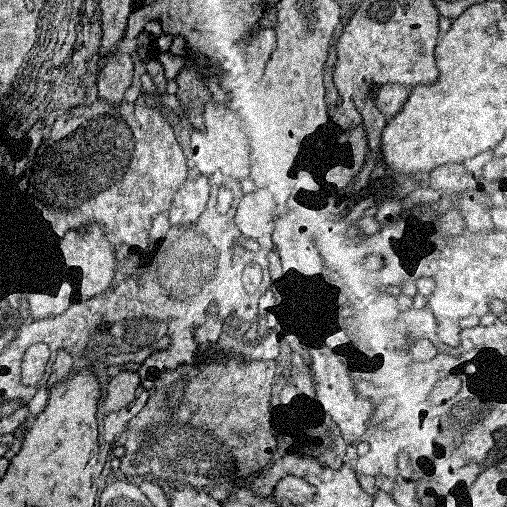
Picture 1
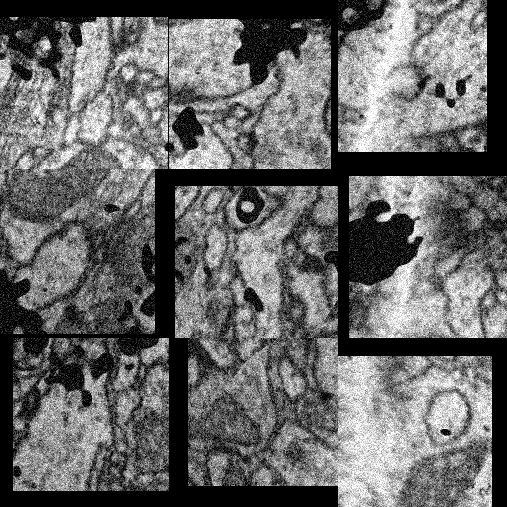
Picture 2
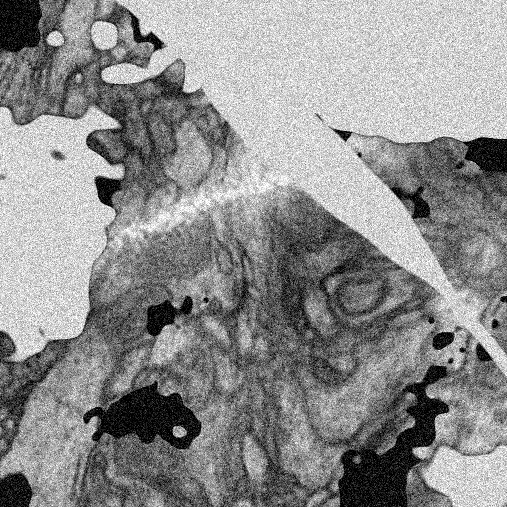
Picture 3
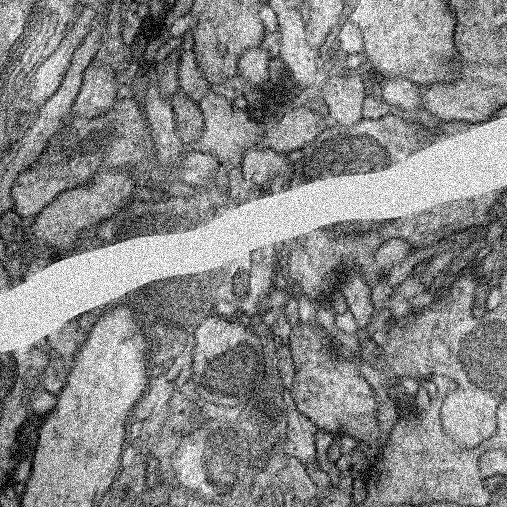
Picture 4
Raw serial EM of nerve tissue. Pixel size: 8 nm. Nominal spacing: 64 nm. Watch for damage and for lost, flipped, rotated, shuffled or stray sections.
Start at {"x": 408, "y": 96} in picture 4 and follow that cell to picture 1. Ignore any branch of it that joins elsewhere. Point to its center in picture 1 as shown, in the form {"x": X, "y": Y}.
{"x": 393, "y": 98}

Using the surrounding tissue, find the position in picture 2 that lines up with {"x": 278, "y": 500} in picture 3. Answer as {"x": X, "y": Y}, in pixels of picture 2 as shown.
{"x": 320, "y": 419}

